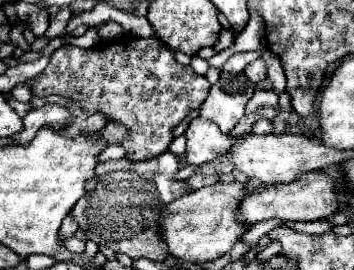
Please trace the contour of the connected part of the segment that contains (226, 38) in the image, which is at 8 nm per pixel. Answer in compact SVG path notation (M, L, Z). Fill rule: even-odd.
M221 30L221 36L219 36L219 40L213 48L215 48L215 52L221 52L221 50L227 50L229 46L233 46L233 42L235 42L233 32L231 30Z

